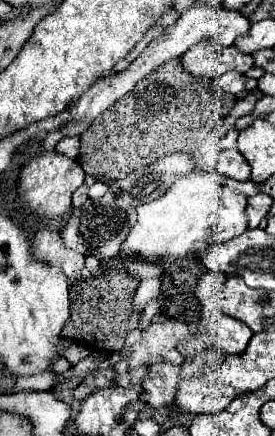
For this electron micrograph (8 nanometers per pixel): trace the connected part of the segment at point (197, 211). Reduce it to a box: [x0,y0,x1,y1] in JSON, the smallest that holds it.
[119,171,259,259]

